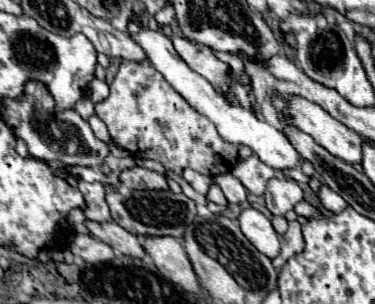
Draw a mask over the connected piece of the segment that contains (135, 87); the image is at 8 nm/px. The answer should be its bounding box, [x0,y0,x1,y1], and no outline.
[95,62,237,176]

